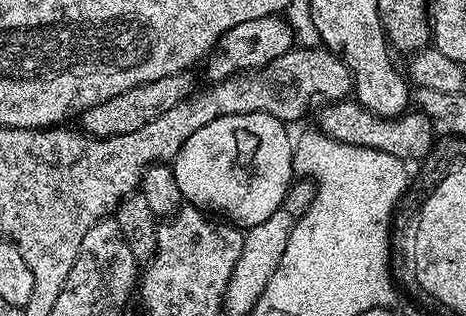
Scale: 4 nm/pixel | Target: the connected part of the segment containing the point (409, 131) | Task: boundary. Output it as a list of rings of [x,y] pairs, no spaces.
[[[344,100],[322,105],[315,115],[318,122],[316,125],[322,134],[329,134],[343,144],[375,148],[406,163],[417,164],[427,156],[427,152],[431,152],[435,141],[435,133],[433,134],[435,122],[422,112],[413,113],[399,114],[396,118],[378,118],[376,114],[360,106],[356,100]]]

